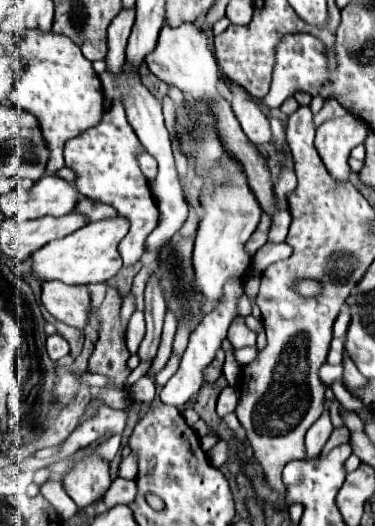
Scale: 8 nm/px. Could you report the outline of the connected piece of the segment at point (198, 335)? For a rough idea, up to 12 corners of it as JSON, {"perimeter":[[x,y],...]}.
{"perimeter":[[228,282],[214,312],[192,332],[178,372],[162,388],[182,406],[204,386],[204,370],[236,316],[242,282]]}

